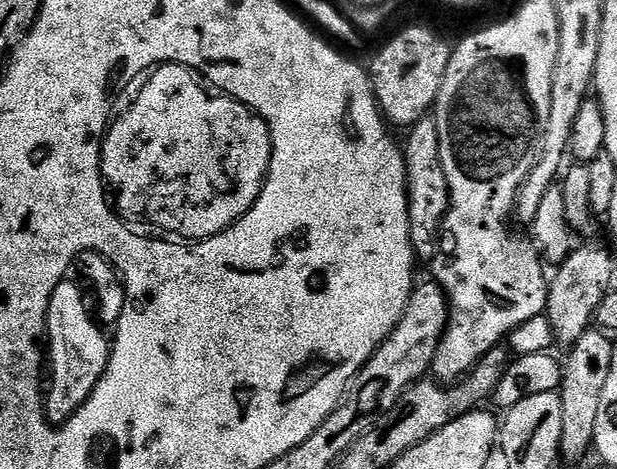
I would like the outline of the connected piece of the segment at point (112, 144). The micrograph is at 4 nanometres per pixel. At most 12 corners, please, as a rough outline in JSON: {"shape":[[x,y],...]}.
{"shape":[[154,68],[101,141],[130,226],[253,209],[268,123],[198,74]]}

